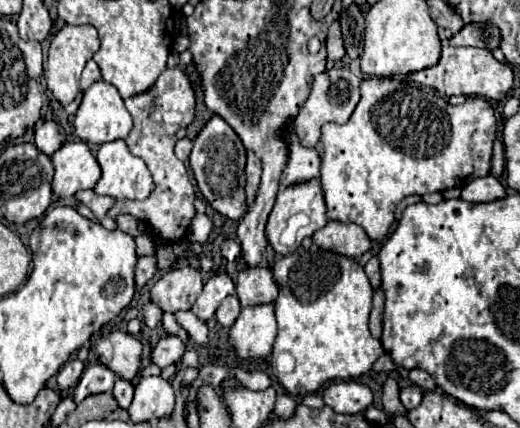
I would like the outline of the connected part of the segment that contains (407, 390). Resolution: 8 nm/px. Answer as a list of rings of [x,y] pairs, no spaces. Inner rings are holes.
[[[406,385],[400,389],[400,401],[404,405],[406,411],[414,409],[420,405],[420,399],[422,399],[422,389],[416,387],[416,385]]]

